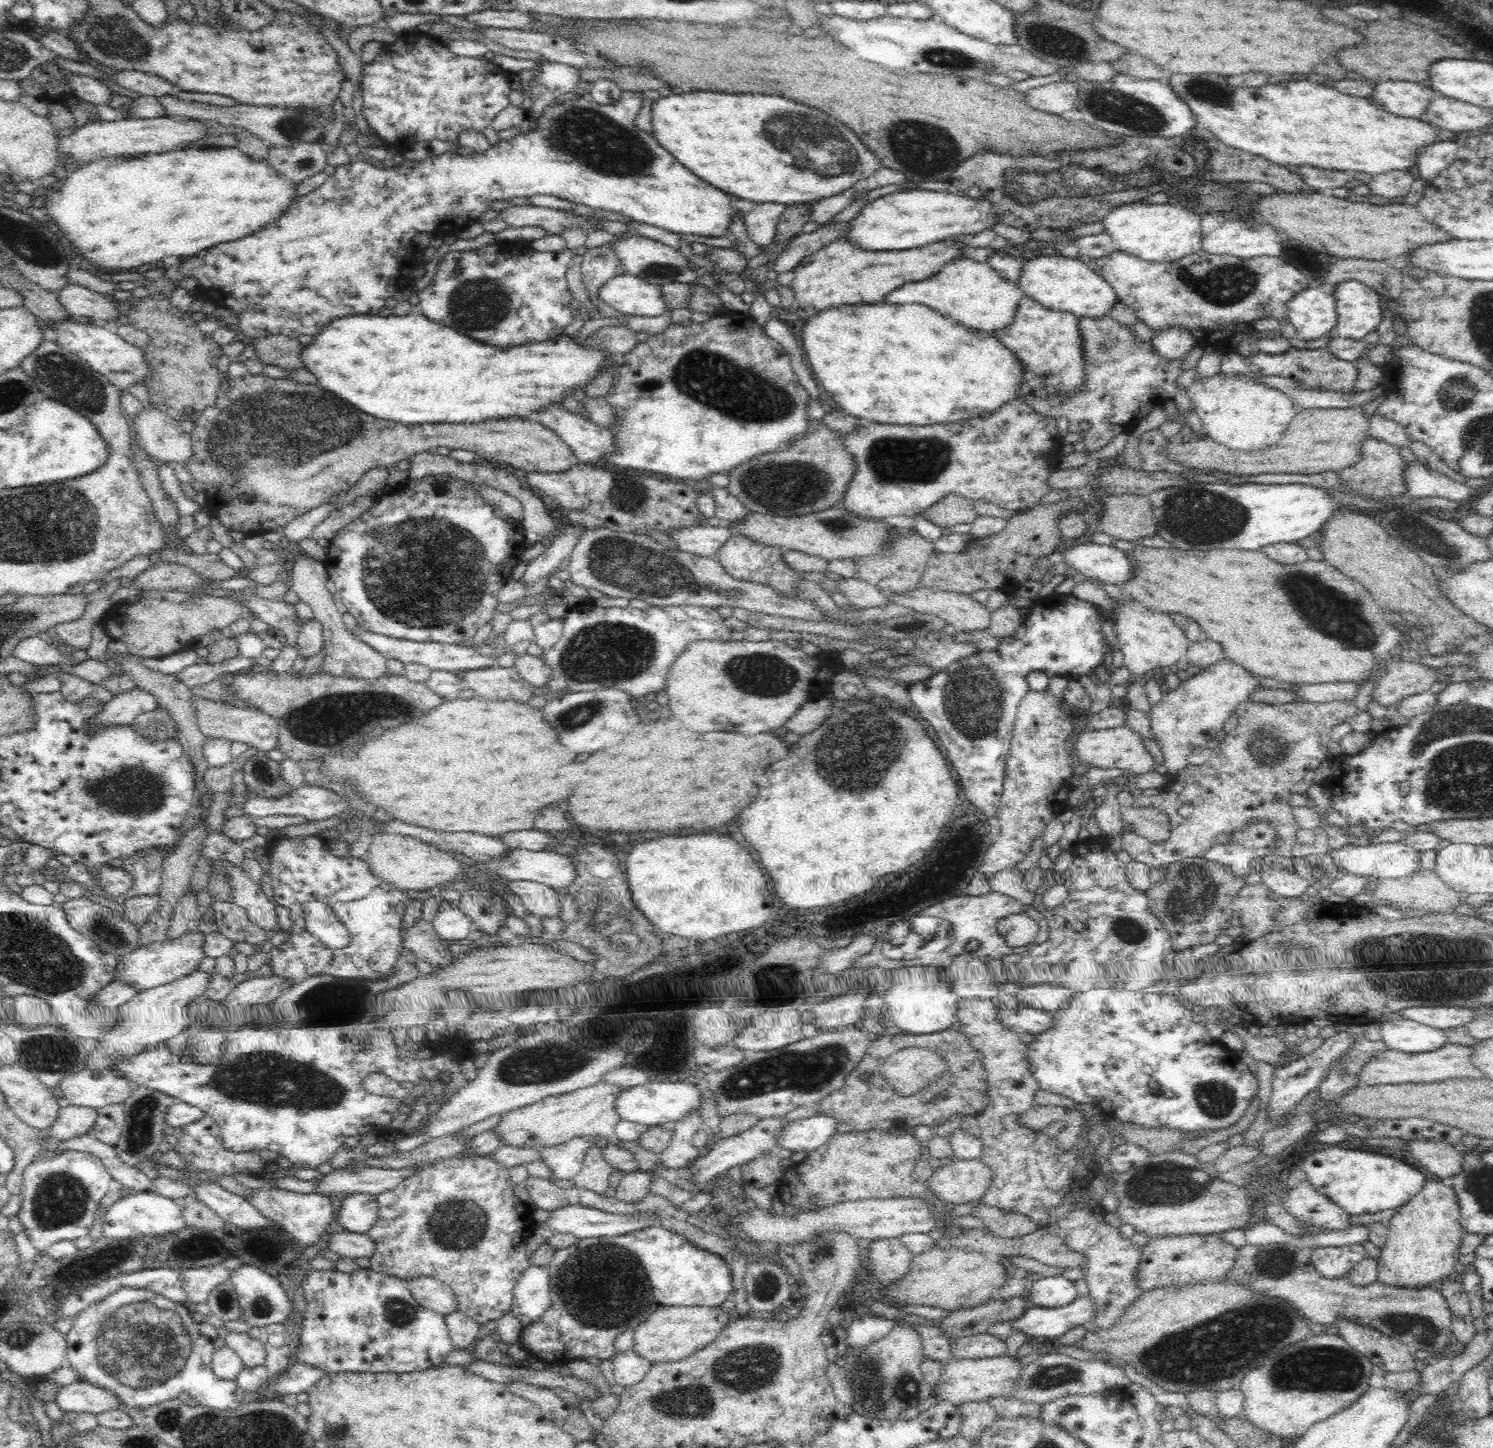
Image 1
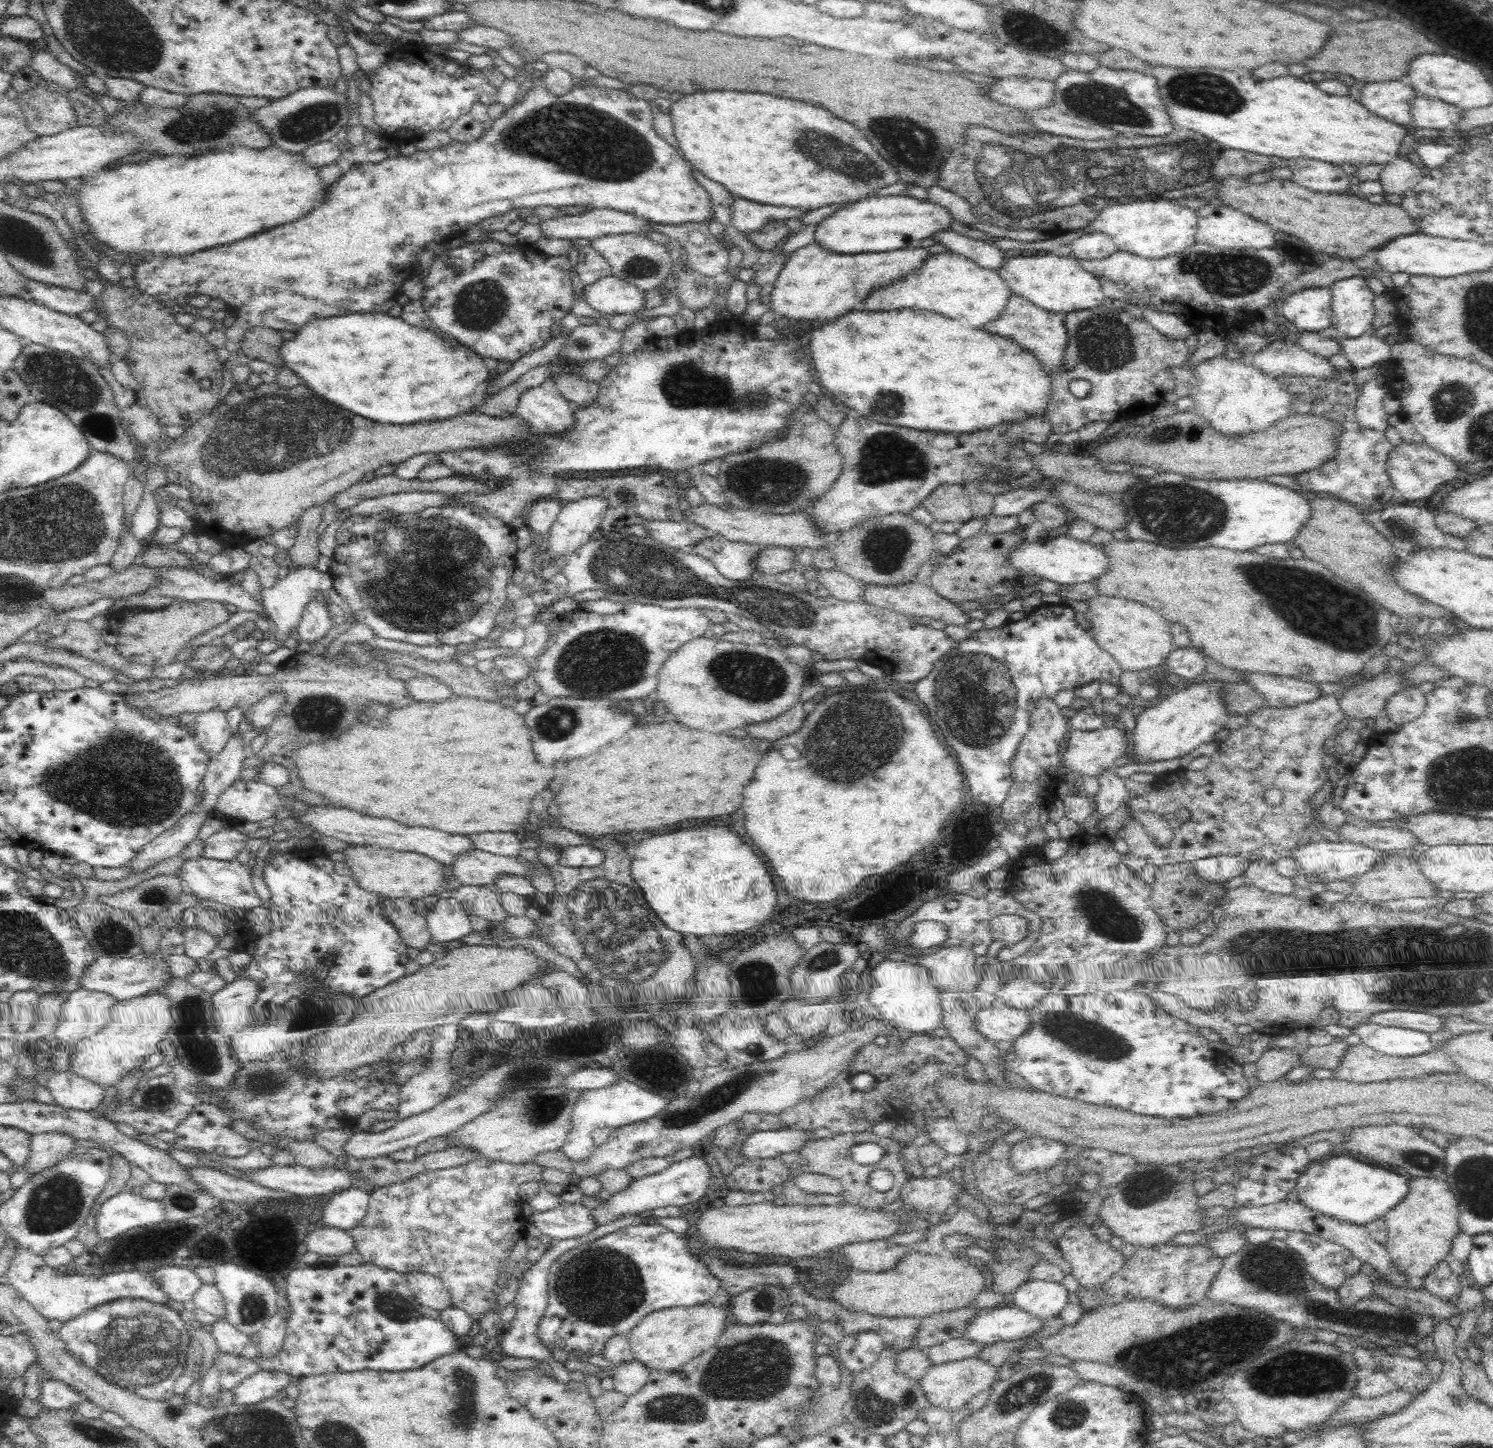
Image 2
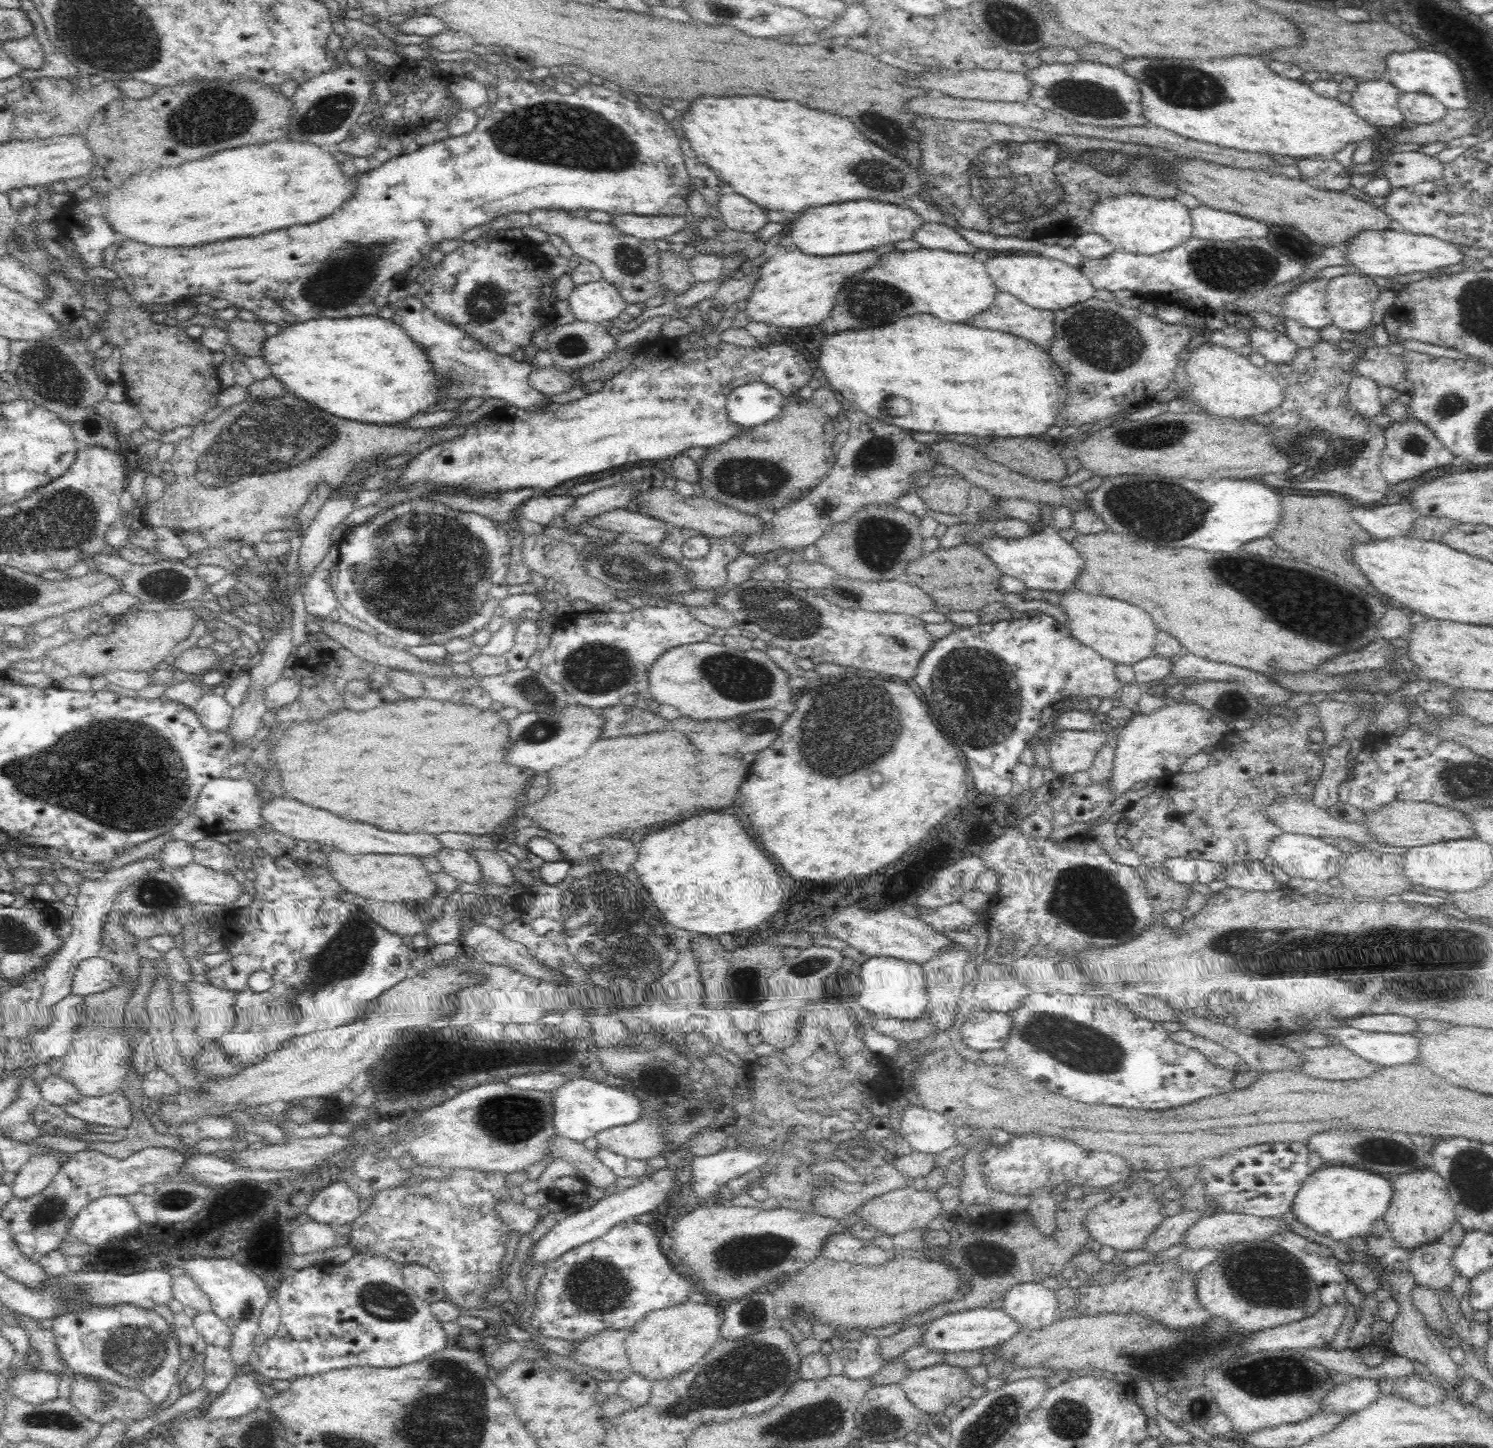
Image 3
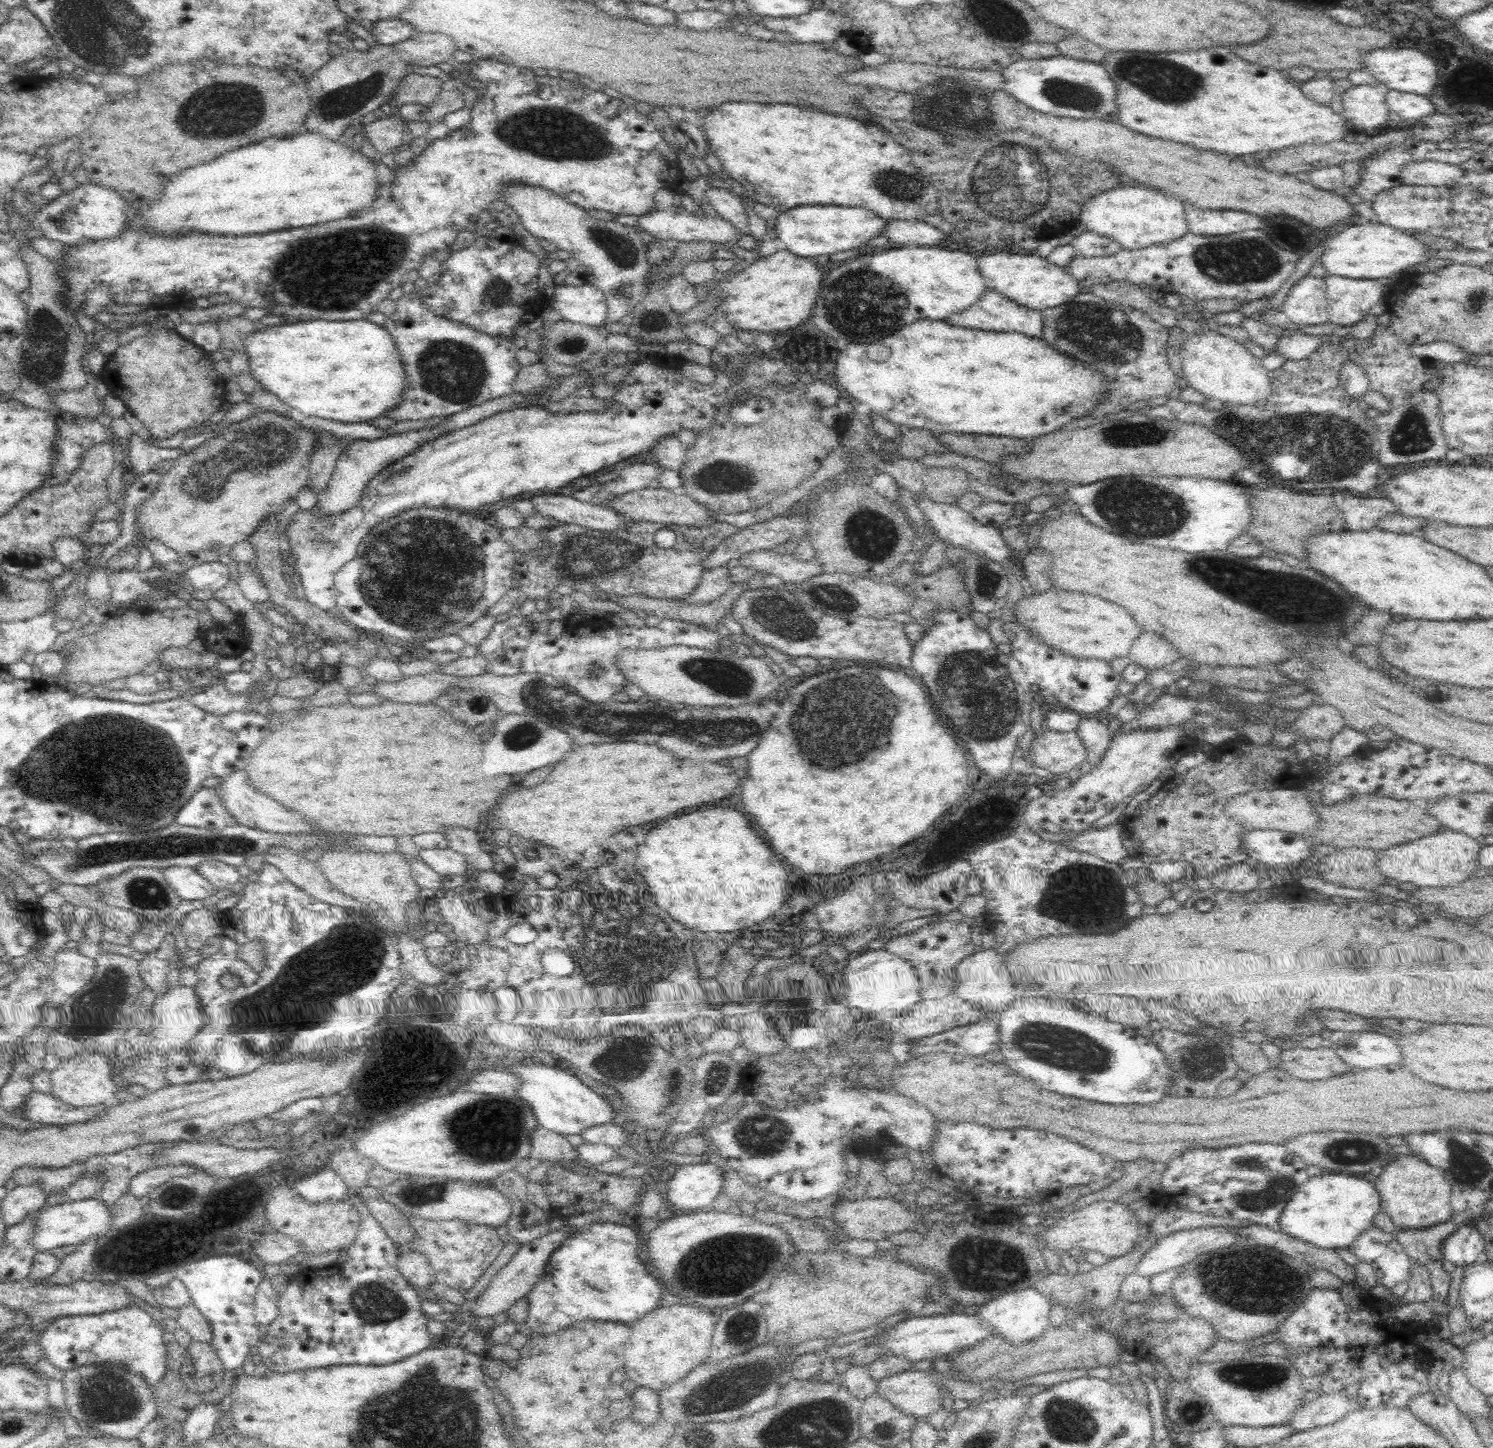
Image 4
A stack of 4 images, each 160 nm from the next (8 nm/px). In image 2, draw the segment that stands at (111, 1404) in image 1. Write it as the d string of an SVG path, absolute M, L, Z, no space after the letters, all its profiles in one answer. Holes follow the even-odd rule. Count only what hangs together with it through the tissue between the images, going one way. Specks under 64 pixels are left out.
M52 1378L40 1382L39 1392L38 1405L41 1409L76 1407L78 1402L85 1399L82 1393L71 1389L65 1382Z

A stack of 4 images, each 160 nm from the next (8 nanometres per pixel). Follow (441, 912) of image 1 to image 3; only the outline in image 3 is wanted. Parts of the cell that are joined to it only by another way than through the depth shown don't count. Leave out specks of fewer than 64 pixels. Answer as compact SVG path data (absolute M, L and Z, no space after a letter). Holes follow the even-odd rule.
M457 889L445 897L444 916L440 920L434 920L432 926L426 931L428 940L433 946L451 946L459 941L462 935L462 924L460 924L460 918L458 917L461 895L462 893Z

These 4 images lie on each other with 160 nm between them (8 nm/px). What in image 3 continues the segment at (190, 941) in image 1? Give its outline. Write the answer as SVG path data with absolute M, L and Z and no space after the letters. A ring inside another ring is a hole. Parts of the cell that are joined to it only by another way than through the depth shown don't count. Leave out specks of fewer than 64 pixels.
M102 957L87 958L78 964L72 975L70 994L88 996L120 984L119 969Z

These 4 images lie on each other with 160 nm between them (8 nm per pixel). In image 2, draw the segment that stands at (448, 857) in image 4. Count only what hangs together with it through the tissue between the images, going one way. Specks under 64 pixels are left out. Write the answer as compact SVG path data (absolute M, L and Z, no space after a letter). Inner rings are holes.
M478 849L456 854L450 866L450 873L466 886L489 886L502 874L523 876L528 870L529 861L523 857L503 857L488 854Z

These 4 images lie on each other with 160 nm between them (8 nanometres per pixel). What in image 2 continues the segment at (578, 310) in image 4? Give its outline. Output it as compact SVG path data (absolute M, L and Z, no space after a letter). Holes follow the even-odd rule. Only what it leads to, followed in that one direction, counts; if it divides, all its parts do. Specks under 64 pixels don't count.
M612 275L586 286L581 299L601 316L631 314L644 306L644 292Z

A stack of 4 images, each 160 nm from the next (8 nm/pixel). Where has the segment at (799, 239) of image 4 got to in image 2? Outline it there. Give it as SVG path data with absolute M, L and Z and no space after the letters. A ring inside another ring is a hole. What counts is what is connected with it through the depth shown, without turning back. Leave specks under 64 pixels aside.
M907 195L903 196L870 196L846 208L837 210L816 225L814 241L829 254L863 254L880 253L892 250L907 249L932 234L950 229L953 222L947 209L938 204L922 202Z

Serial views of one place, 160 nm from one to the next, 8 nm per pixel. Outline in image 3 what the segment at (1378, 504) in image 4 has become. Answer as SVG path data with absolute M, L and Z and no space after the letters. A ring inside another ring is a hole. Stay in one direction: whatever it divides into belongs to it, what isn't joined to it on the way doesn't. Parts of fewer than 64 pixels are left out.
M1408 502L1368 506L1352 503L1350 516L1374 539L1384 539L1398 536L1398 534L1413 536L1412 522L1419 517L1419 514Z

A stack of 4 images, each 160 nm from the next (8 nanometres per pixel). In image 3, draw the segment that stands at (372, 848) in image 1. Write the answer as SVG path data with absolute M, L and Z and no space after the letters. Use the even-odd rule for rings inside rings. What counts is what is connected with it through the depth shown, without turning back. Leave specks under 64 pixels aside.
M334 849L326 853L326 859L326 869L340 883L341 888L363 899L406 904L408 901L428 898L438 891L418 857L391 854L351 855Z

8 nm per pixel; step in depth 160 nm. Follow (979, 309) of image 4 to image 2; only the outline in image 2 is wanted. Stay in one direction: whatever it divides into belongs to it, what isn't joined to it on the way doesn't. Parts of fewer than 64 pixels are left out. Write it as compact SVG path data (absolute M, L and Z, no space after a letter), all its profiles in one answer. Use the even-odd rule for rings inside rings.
M1012 293L1008 296L1004 310L1000 310L1000 314L990 321L985 324L983 328L985 331L1016 341L1020 346L1029 350L1050 374L1059 370L1067 339L1064 313L1042 310L1028 299Z

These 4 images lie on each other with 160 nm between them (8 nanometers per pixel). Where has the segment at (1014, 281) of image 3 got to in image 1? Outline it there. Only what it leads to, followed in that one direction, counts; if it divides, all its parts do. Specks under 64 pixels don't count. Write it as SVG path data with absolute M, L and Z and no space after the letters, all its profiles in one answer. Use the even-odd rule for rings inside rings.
M1038 255L1021 264L1020 278L1016 284L1022 294L1029 296L1044 308L1072 313L1074 316L1102 318L1109 314L1117 296L1110 283L1079 258L1066 258L1058 255Z

